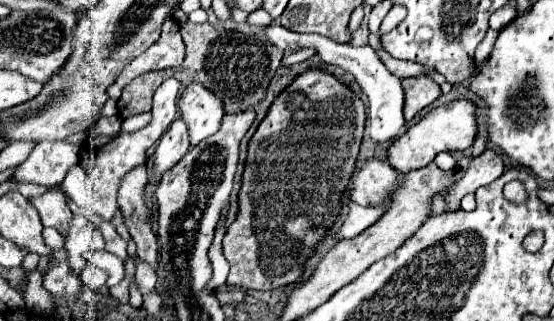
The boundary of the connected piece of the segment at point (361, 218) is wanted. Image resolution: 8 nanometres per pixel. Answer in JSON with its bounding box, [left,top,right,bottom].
[337,197,391,239]

